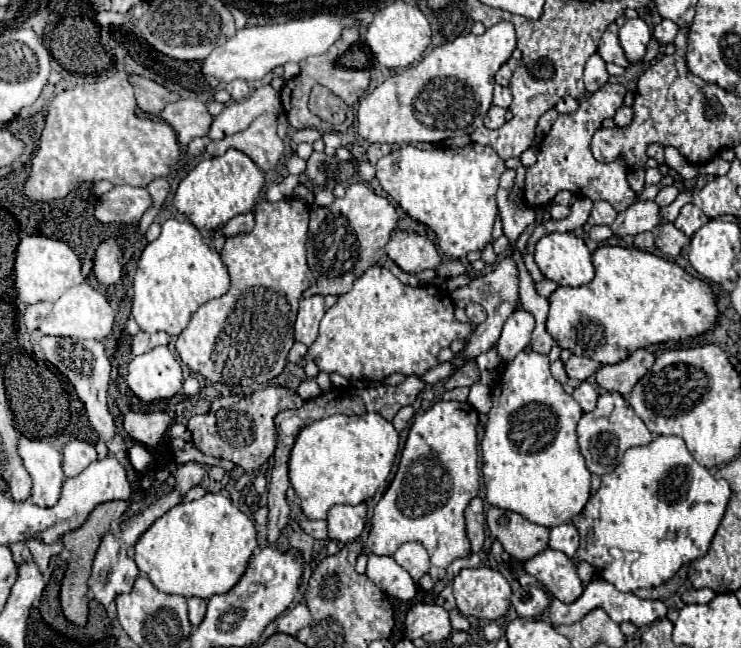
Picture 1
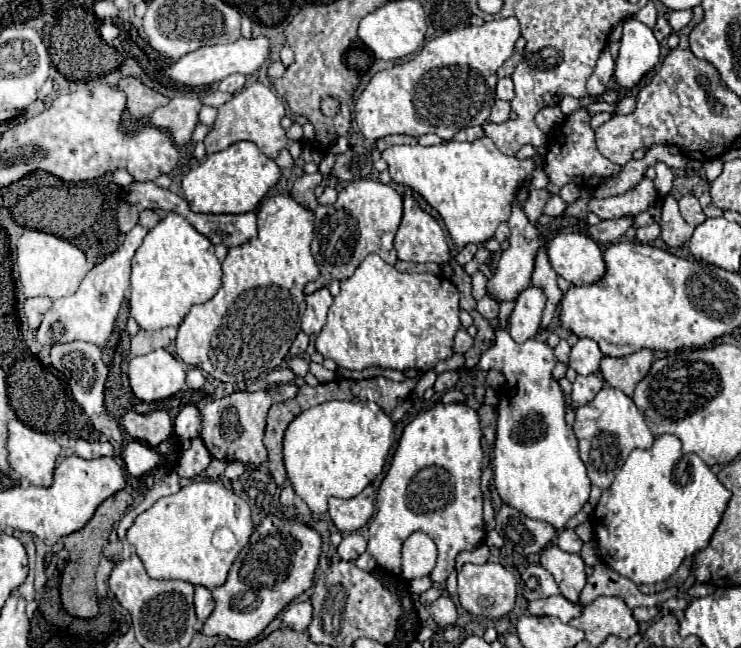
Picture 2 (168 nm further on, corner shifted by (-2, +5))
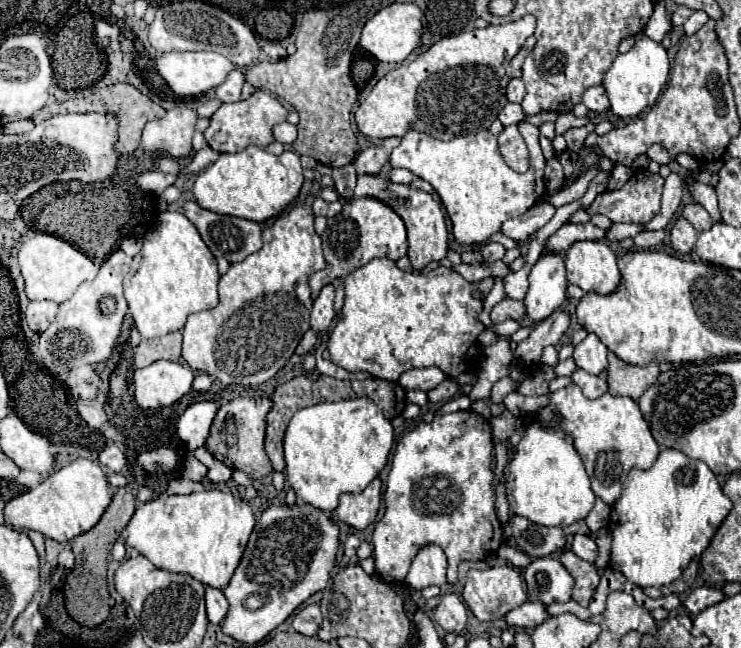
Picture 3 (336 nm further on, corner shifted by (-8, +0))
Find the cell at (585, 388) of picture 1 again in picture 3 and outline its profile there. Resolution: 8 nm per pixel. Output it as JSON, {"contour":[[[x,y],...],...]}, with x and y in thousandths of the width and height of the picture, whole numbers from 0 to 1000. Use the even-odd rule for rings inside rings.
{"contour":[[[777,569],[775,579],[772,579],[772,588],[785,600],[785,606],[788,606],[794,616],[807,616],[810,610],[815,610],[815,606],[821,603],[818,585],[804,582],[804,579],[796,579],[796,576],[791,576],[788,569]]]}

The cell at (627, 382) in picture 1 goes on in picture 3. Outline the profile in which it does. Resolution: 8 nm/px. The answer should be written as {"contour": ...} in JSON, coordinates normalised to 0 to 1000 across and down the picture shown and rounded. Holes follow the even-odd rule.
{"contour":[[[829,545],[821,548],[821,597],[826,610],[848,610],[856,619],[888,585],[891,566],[888,560],[874,563],[850,563],[837,557]]]}

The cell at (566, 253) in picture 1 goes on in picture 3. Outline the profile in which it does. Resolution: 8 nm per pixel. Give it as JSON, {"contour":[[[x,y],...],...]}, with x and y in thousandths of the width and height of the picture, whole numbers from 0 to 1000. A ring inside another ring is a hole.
{"contour":[[[780,372],[761,390],[764,424],[772,440],[783,446],[821,455],[837,437],[831,394],[815,372]]]}

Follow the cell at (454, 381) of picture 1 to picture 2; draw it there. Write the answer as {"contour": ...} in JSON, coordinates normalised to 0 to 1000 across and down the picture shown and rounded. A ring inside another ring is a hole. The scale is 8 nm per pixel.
{"contour":[[[596,574],[586,593],[586,605],[594,611],[599,608],[602,602],[613,599],[613,593],[618,590],[618,574]]]}

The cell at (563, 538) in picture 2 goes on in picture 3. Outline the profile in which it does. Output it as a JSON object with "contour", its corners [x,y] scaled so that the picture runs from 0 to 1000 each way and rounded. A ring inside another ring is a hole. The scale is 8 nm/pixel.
{"contour":[[[775,826],[775,832],[772,832],[772,853],[777,853],[788,866],[802,869],[802,863],[807,856],[807,847],[804,847],[804,838],[802,838],[799,829],[794,829],[794,826]]]}

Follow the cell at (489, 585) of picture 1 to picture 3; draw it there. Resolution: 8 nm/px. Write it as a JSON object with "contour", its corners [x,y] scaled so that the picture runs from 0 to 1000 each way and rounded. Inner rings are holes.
{"contour":[[[667,872],[667,875],[653,878],[653,881],[634,878],[632,887],[629,887],[629,903],[626,903],[623,921],[626,921],[629,934],[634,937],[634,943],[640,946],[640,952],[645,958],[680,955],[686,943],[702,937],[710,927],[710,915],[707,915],[707,906],[704,906],[704,894],[686,872]]]}

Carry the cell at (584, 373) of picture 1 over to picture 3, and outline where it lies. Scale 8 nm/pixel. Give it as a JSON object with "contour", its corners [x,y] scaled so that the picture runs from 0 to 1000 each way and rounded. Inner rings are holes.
{"contour":[[[794,514],[794,520],[775,539],[777,563],[799,579],[810,579],[821,566],[818,548],[821,548],[818,532],[802,514]]]}

